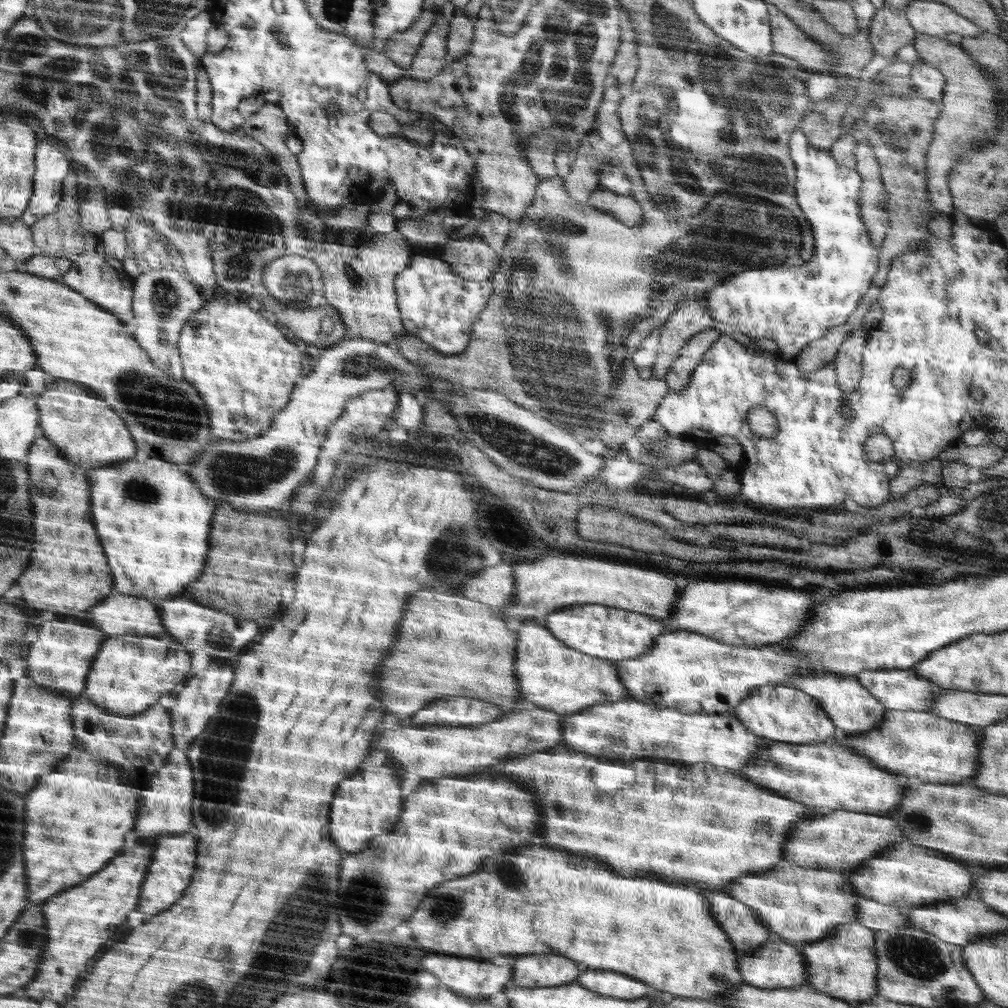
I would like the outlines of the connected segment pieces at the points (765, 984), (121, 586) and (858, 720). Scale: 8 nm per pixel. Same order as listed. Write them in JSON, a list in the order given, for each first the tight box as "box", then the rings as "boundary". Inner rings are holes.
[{"box":[739,934,807,989],"boundary":[[[770,934],[764,945],[752,951],[752,954],[739,958],[739,973],[746,984],[761,989],[779,989],[803,987],[807,984],[807,970],[803,961],[803,952],[779,936]]]},{"box":[90,457,218,604],"boundary":[[[158,457],[144,462],[126,459],[108,467],[90,470],[92,510],[96,528],[108,552],[108,562],[115,577],[115,592],[156,600],[156,604],[172,599],[196,582],[208,562],[210,532],[218,510],[218,500],[208,498],[199,484],[189,475],[184,464]]]},{"box":[784,673,887,742],"boundary":[[[822,673],[820,675],[806,675],[806,676],[794,677],[792,682],[784,683],[784,684],[788,684],[794,688],[798,688],[802,692],[808,693],[810,696],[814,696],[815,699],[819,701],[819,704],[823,707],[824,712],[826,712],[827,715],[831,717],[831,720],[835,723],[836,728],[838,729],[835,734],[837,738],[835,742],[840,742],[843,738],[851,737],[852,735],[859,735],[860,733],[871,731],[873,728],[879,727],[879,724],[882,723],[883,720],[886,718],[887,709],[885,708],[883,703],[879,701],[875,696],[872,696],[871,691],[867,689],[864,685],[860,684],[855,676],[839,676],[839,675],[835,675],[834,673]]]}]

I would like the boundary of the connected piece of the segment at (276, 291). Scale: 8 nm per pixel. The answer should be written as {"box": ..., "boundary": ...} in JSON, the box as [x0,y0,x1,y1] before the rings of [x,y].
{"box":[263,254,326,311],"boundary":[[[292,254],[292,256],[282,256],[280,260],[274,260],[263,272],[263,280],[266,282],[266,289],[272,294],[272,297],[290,309],[298,311],[326,306],[319,265],[306,256]]]}

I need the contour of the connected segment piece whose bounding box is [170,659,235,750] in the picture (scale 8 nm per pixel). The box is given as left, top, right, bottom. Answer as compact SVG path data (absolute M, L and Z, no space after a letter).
M214 659L207 669L202 669L186 681L177 692L177 704L171 709L175 743L178 750L189 750L195 740L206 732L211 720L221 711L223 700L231 694L235 682L231 661Z

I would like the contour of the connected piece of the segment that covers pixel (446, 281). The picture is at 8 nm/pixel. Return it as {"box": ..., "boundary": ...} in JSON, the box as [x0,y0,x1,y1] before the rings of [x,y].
{"box":[395,254,493,357],"boundary":[[[414,254],[408,266],[397,275],[395,292],[406,332],[451,357],[470,344],[474,325],[491,299],[493,282],[491,279],[466,280],[452,272],[450,265],[440,257]]]}

